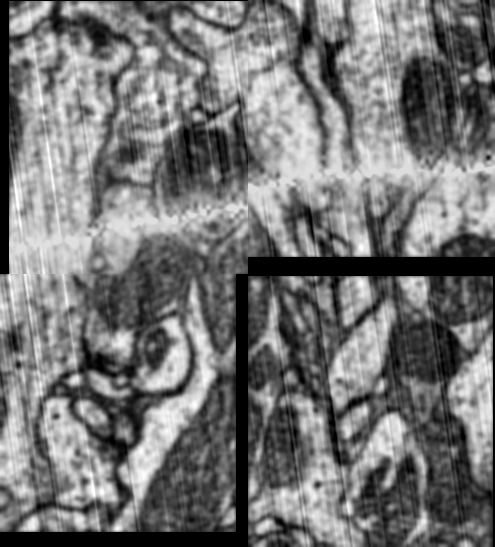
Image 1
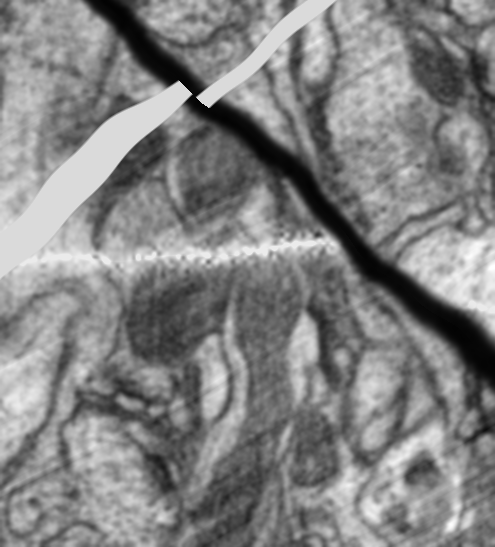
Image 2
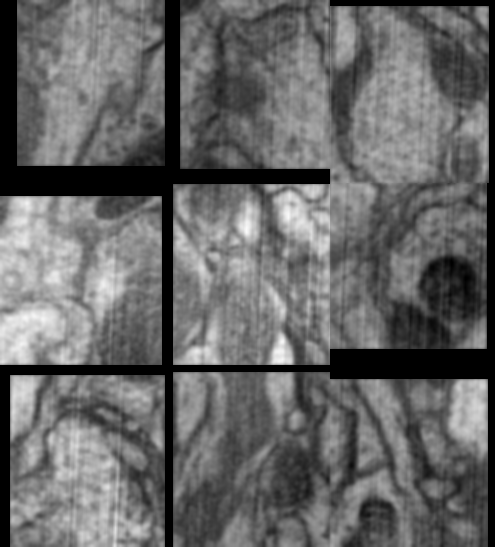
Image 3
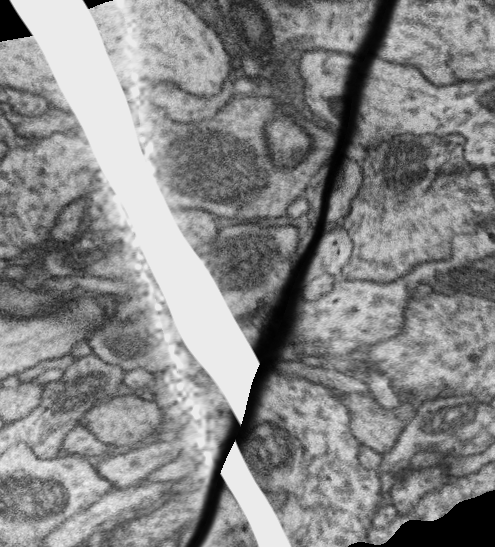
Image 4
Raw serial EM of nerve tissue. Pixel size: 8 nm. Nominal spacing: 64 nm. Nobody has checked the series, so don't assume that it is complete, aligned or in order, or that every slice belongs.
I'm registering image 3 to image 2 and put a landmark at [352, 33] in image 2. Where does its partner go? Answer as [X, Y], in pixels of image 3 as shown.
[378, 31]

